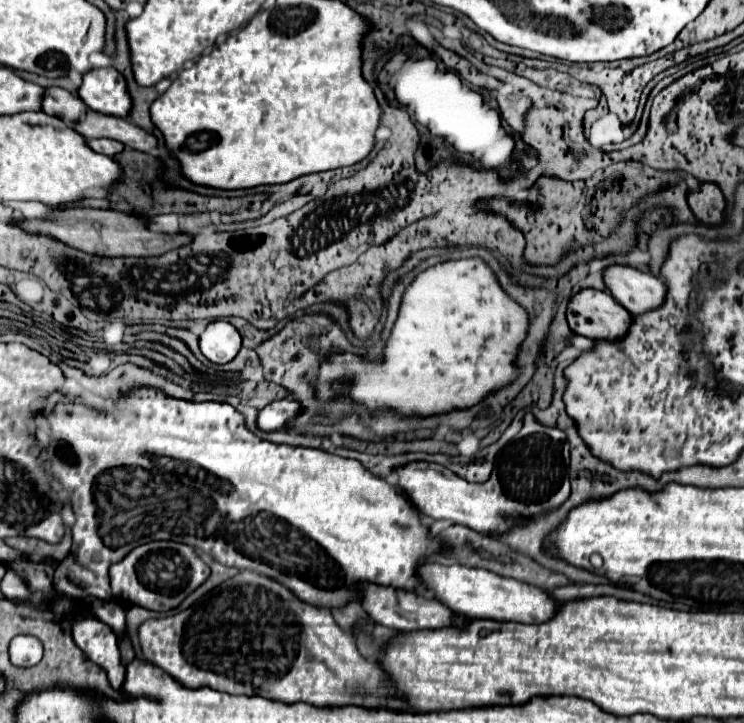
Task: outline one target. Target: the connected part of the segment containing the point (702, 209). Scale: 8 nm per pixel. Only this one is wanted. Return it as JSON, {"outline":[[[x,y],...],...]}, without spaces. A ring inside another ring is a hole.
{"outline":[[[703,183],[699,193],[689,193],[689,207],[705,225],[719,225],[725,221],[727,201],[715,183]]]}

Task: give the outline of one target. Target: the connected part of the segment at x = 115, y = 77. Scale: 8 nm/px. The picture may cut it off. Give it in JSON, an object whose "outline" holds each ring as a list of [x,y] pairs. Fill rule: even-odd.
{"outline":[[[93,69],[83,75],[79,97],[97,113],[127,117],[133,109],[133,99],[125,77],[115,69]]]}

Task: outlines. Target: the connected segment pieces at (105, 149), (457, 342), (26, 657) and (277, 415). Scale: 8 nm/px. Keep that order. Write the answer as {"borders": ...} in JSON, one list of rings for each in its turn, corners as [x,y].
{"borders":[[[[93,139],[93,141],[89,141],[89,147],[97,153],[103,153],[103,155],[109,155],[109,157],[115,157],[117,153],[125,151],[125,145],[113,141],[113,139]]],[[[459,259],[435,265],[421,271],[407,287],[399,317],[395,321],[391,339],[385,347],[385,361],[373,363],[353,353],[333,353],[331,359],[321,363],[315,381],[317,395],[327,399],[333,395],[331,381],[347,379],[351,383],[349,395],[367,405],[371,411],[377,407],[395,407],[403,415],[435,415],[451,409],[463,409],[479,403],[485,395],[515,379],[515,353],[527,333],[527,313],[499,287],[495,275],[481,259]]],[[[17,635],[9,647],[11,663],[17,667],[37,665],[43,657],[43,643],[33,635]]],[[[281,399],[281,401],[271,401],[267,407],[261,409],[257,425],[263,431],[283,431],[287,429],[289,421],[297,419],[301,415],[301,405],[295,403],[293,399]]]]}

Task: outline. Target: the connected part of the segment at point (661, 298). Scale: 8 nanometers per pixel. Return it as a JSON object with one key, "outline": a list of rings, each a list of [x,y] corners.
{"outline":[[[621,265],[605,271],[605,285],[631,315],[659,309],[667,297],[667,285],[661,279]]]}

